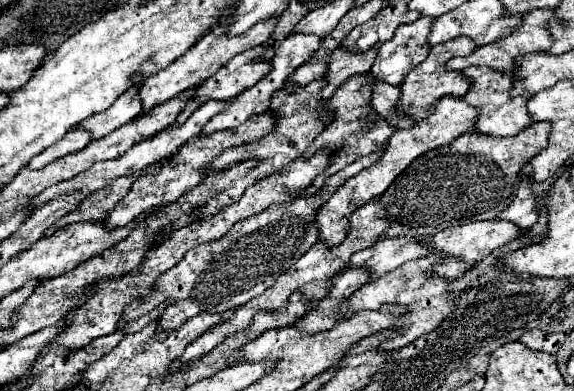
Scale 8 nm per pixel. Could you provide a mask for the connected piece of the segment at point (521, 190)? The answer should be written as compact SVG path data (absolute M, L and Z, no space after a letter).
M524 177L516 189L516 195L512 203L496 217L500 221L510 221L514 223L520 231L530 229L538 221L538 205L534 201L528 177Z

